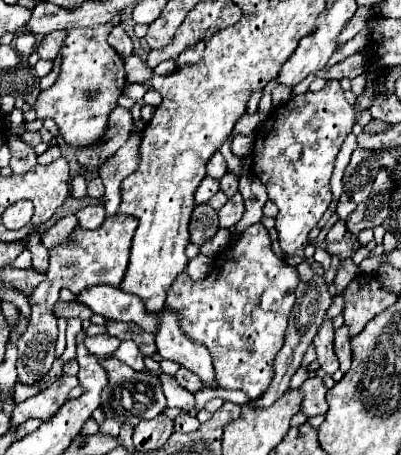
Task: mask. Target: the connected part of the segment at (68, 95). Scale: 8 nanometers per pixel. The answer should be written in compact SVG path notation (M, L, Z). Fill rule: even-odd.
M118 17L106 25L96 25L88 29L70 29L62 45L62 69L56 83L42 91L34 109L38 119L54 119L60 127L62 139L70 147L92 147L102 141L108 117L122 95L126 77L122 57L108 45L106 37L114 25L120 25Z

